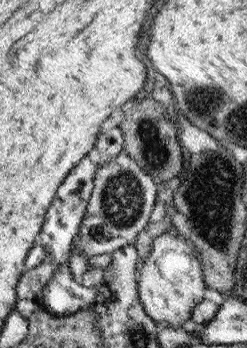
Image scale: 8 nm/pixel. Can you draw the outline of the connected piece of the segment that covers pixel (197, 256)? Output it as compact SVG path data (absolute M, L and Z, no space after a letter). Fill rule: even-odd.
M166 230L153 241L152 251L144 261L138 275L138 298L144 310L156 323L168 322L170 326L182 326L191 319L192 311L204 298L206 289L201 254L188 243L179 230Z

